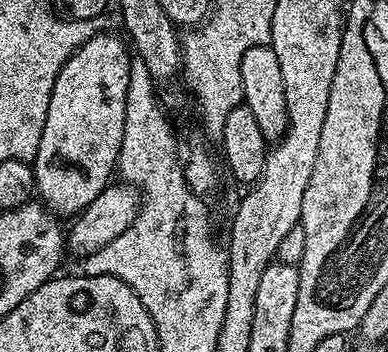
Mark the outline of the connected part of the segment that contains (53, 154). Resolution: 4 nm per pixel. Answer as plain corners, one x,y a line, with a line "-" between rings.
103,34
92,36
65,62
54,82
34,171
39,199
57,217
72,218
90,206
117,171
126,126
126,94
134,63
129,45
121,40

